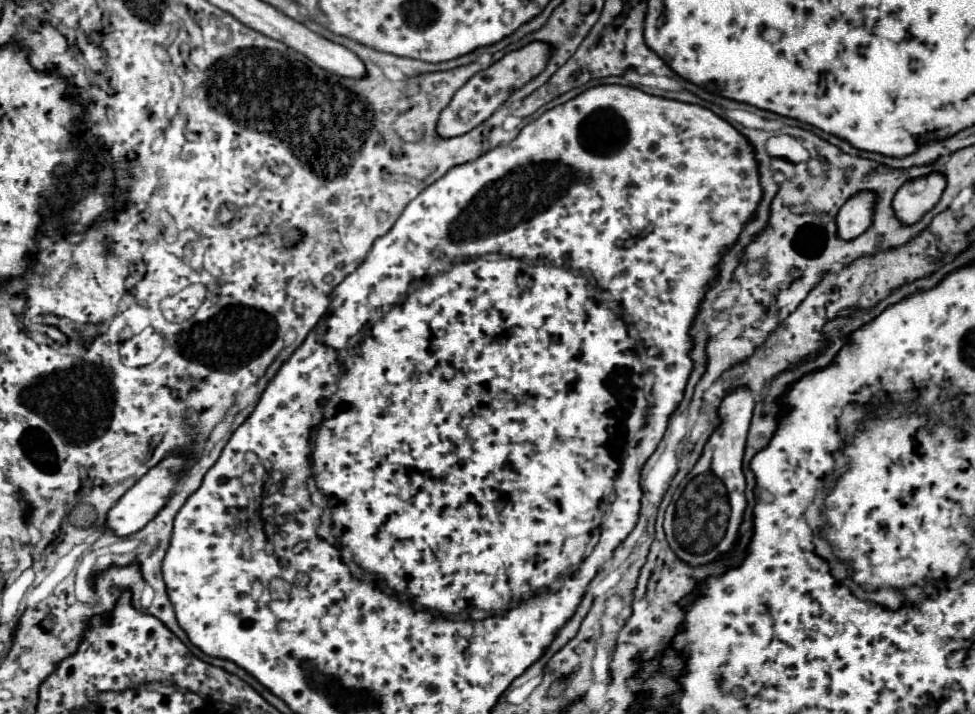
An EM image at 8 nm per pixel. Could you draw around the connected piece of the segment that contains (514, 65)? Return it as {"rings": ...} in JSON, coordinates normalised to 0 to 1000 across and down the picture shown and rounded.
{"rings":[[[543,60],[541,66],[532,71],[520,74],[516,83],[506,88],[502,97],[491,99],[485,105],[463,139],[463,144],[452,155],[450,169],[448,169],[448,186],[452,192],[469,192],[475,189],[487,178],[491,178],[497,167],[502,167],[520,139],[526,127],[534,125],[538,116],[543,116],[547,108],[551,108],[557,94],[561,91],[561,83],[565,77],[565,66],[561,60]]]}

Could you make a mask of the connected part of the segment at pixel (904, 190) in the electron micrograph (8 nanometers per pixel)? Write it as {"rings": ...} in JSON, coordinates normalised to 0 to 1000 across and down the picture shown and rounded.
{"rings":[[[955,242],[951,248],[930,254],[916,279],[918,304],[926,315],[943,312],[947,301],[959,290],[967,265],[969,265],[969,248],[965,242]]]}

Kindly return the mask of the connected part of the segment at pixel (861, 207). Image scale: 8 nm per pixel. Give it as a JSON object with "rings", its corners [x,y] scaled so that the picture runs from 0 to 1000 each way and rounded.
{"rings":[[[883,268],[877,276],[873,276],[858,298],[856,312],[861,335],[873,338],[883,326],[887,326],[893,318],[895,287],[897,287],[897,273],[891,268]]]}

